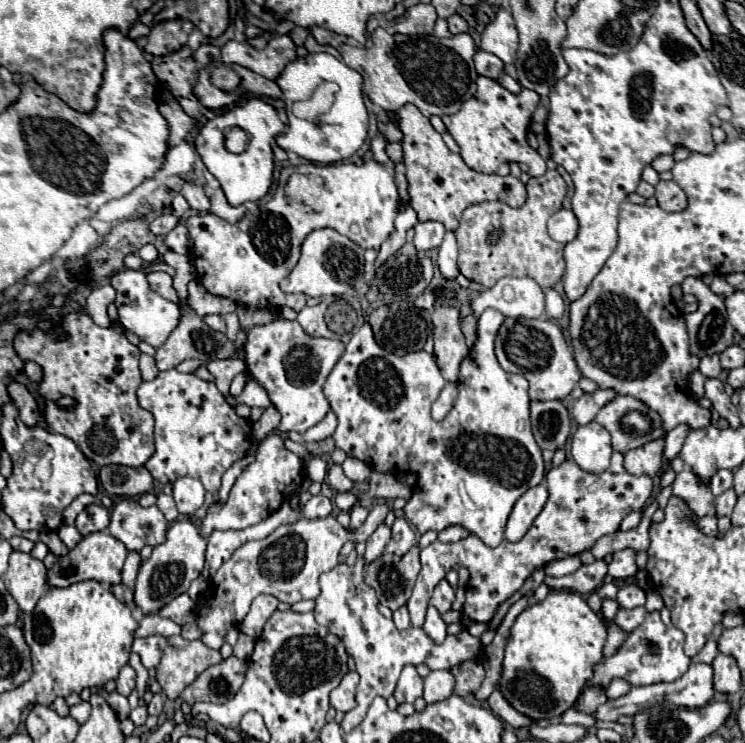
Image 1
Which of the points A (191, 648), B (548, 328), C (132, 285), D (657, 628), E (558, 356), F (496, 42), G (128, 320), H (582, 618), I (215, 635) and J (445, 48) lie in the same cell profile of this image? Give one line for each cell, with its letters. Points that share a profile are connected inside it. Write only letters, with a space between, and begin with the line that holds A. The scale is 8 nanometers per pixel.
A
B E
C G
D
F
H
I
J

